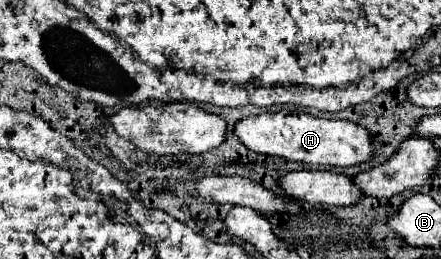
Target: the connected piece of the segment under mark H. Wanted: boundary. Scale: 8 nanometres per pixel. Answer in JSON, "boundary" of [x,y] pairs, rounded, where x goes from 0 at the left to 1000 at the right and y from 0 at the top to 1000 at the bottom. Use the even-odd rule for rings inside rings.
{"boundary":[[[592,436],[565,444],[533,475],[528,521],[569,583],[628,598],[651,622],[683,622],[701,637],[764,637],[796,645],[823,629],[846,591],[841,521],[819,483],[773,459],[732,459],[701,436]]]}

